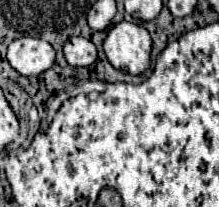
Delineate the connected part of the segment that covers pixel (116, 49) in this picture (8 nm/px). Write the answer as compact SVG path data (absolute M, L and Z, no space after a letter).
M115 24L109 30L103 48L111 66L127 74L143 74L151 64L151 36L141 24Z

